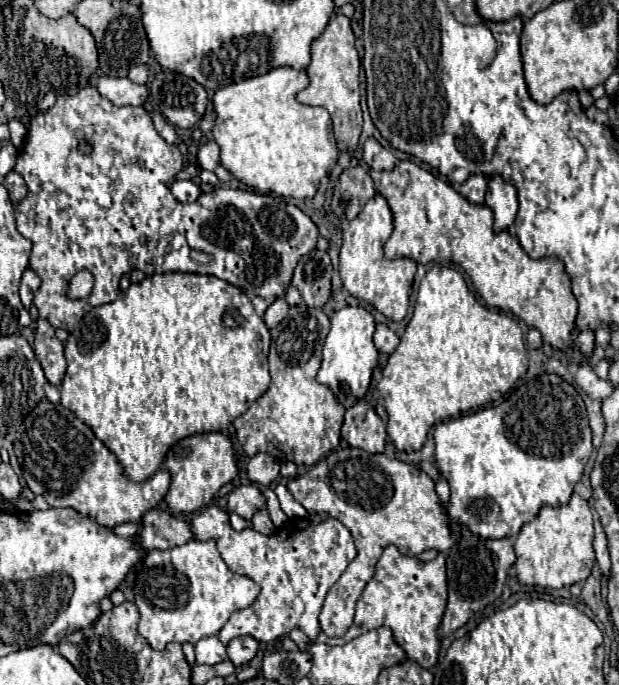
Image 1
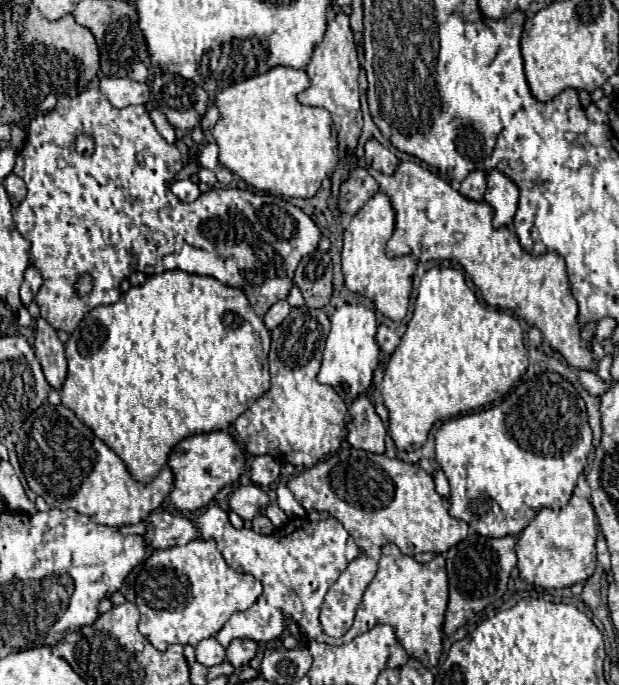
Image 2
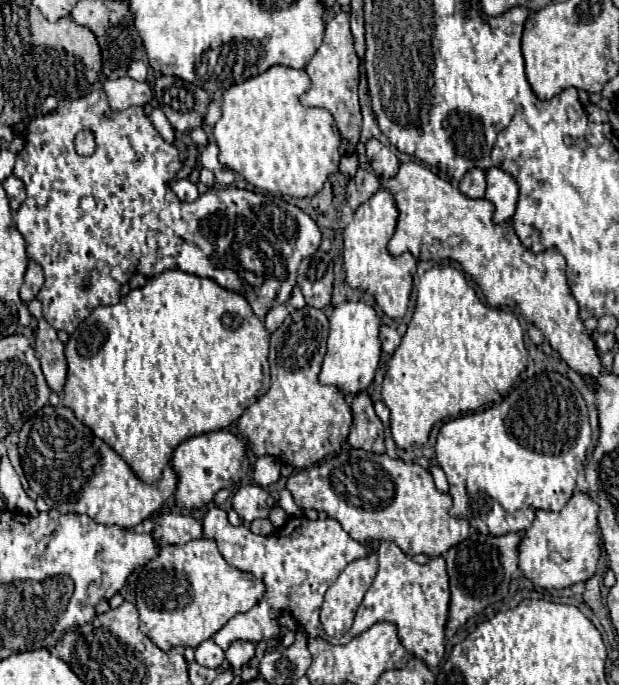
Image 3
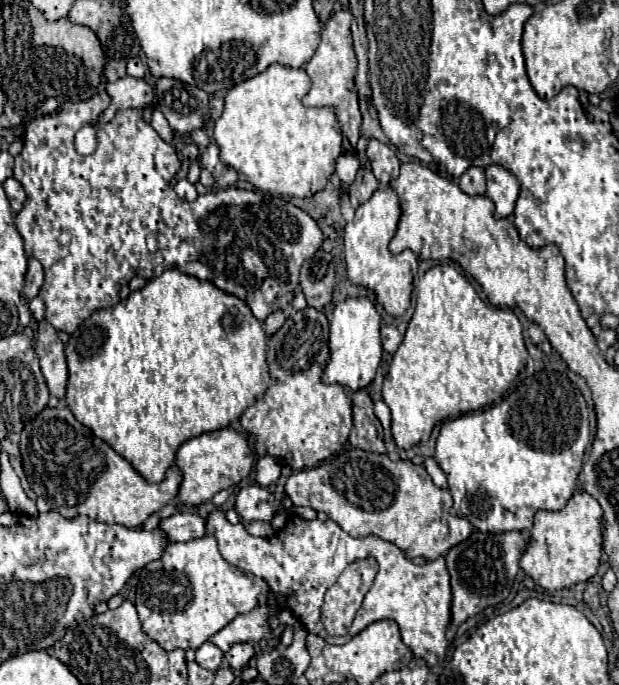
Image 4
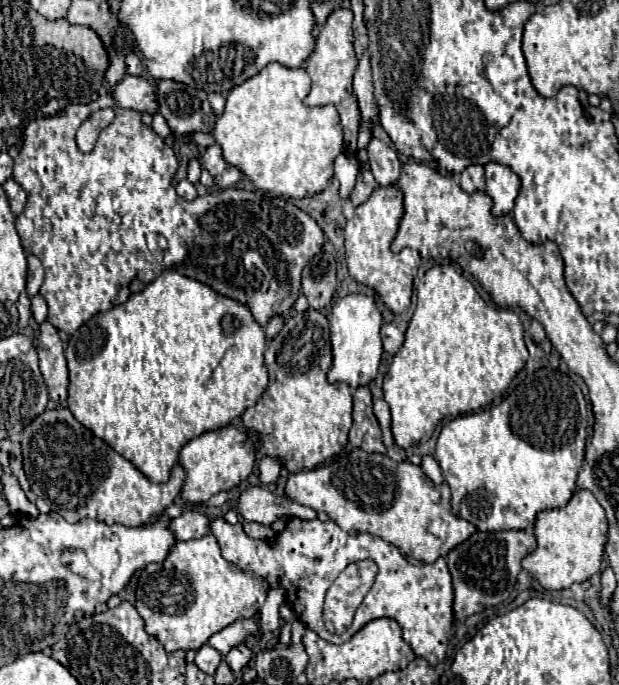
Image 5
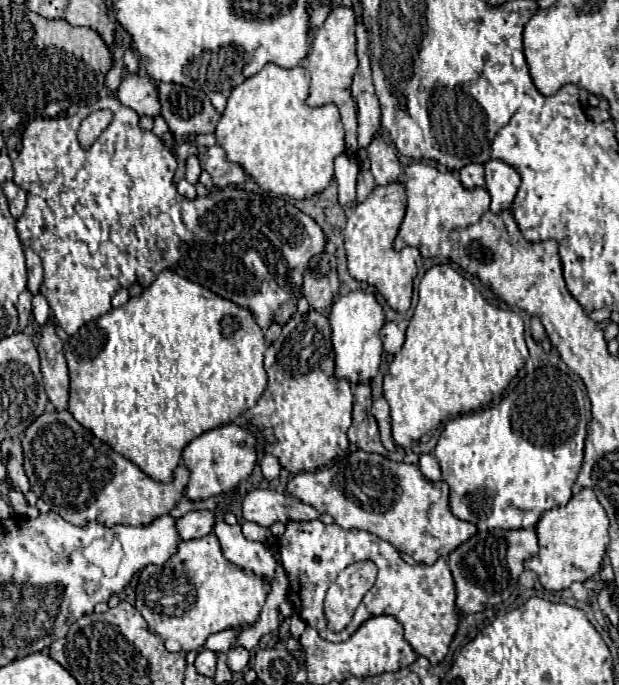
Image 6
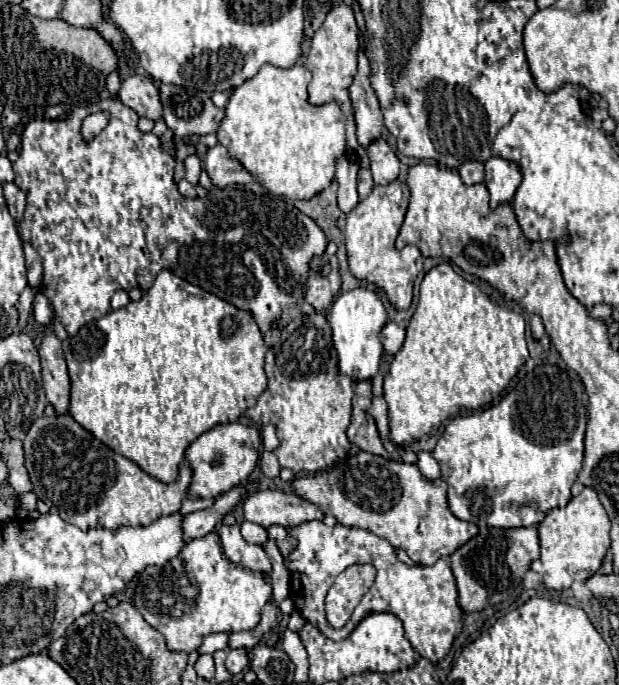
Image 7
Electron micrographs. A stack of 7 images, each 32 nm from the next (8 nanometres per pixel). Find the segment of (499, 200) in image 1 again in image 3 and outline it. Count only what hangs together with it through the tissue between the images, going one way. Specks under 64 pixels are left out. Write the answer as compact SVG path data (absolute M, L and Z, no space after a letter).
M488 168L486 170L486 198L496 206L494 220L496 222L508 222L514 216L516 210L516 200L518 200L518 184L516 180L504 172L502 168Z

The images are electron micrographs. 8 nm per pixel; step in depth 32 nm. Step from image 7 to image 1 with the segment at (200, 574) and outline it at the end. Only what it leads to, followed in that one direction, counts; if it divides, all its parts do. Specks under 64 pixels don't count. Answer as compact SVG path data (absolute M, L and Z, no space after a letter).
M190 540L176 548L148 552L136 574L134 594L140 610L138 632L154 650L164 650L170 642L196 644L202 638L218 634L232 612L252 606L260 586L226 566L214 540Z

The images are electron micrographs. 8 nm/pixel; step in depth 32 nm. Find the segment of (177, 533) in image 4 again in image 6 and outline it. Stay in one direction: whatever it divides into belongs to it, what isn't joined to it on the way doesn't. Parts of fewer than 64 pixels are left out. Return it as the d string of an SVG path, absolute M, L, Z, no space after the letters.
M200 510L200 512L188 512L186 516L178 518L178 532L182 540L194 540L210 534L216 524L216 512L214 510Z

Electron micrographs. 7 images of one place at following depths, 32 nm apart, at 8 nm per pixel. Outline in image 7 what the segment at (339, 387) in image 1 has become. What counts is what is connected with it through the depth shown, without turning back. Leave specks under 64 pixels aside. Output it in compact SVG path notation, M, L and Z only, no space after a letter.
M354 288L354 290L342 292L330 308L328 322L332 328L334 348L338 352L340 372L346 376L352 376L356 382L374 378L380 366L380 358L382 358L380 330L388 322L388 314L380 296L370 288Z

